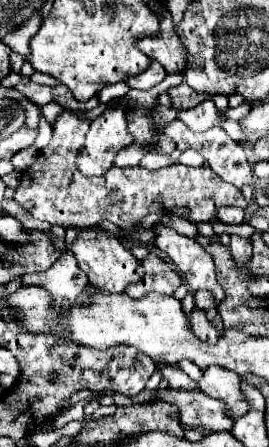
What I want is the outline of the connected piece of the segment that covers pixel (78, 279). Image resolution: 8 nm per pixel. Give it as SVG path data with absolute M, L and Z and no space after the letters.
M72 252L62 254L58 258L58 262L46 272L26 274L22 282L46 288L50 294L54 294L54 298L58 298L60 304L66 302L66 300L68 302L74 300L88 286L88 278L78 268Z

